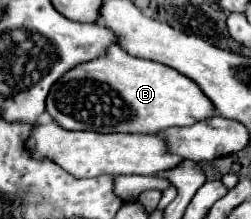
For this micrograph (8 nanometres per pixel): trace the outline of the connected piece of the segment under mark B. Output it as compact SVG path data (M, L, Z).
M112 45L106 57L76 65L60 77L48 93L46 111L68 131L148 135L158 135L170 127L188 127L216 113L210 99L192 79L168 65L132 57L118 45Z

